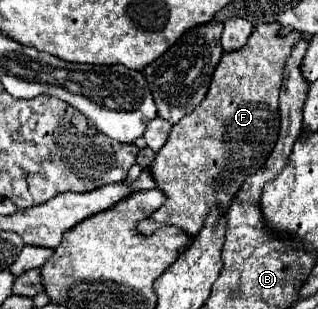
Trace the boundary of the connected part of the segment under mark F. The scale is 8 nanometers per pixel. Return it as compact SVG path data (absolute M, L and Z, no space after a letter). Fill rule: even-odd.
M279 23L259 25L253 29L243 51L235 51L235 55L223 55L223 59L219 61L219 67L215 69L209 93L203 99L203 103L191 115L183 117L177 125L173 125L167 143L159 149L151 165L153 179L157 187L165 191L167 201L159 211L155 211L155 215L151 215L149 219L137 225L139 233L153 235L159 227L177 225L185 229L191 237L195 237L201 231L209 209L213 205L227 209L231 199L243 185L243 181L249 175L253 175L259 167L263 167L279 137L281 117L277 109L277 99L279 99L279 89L283 79L283 67L287 57L291 55L291 49L301 39L301 33L279 35L279 31L281 31Z

